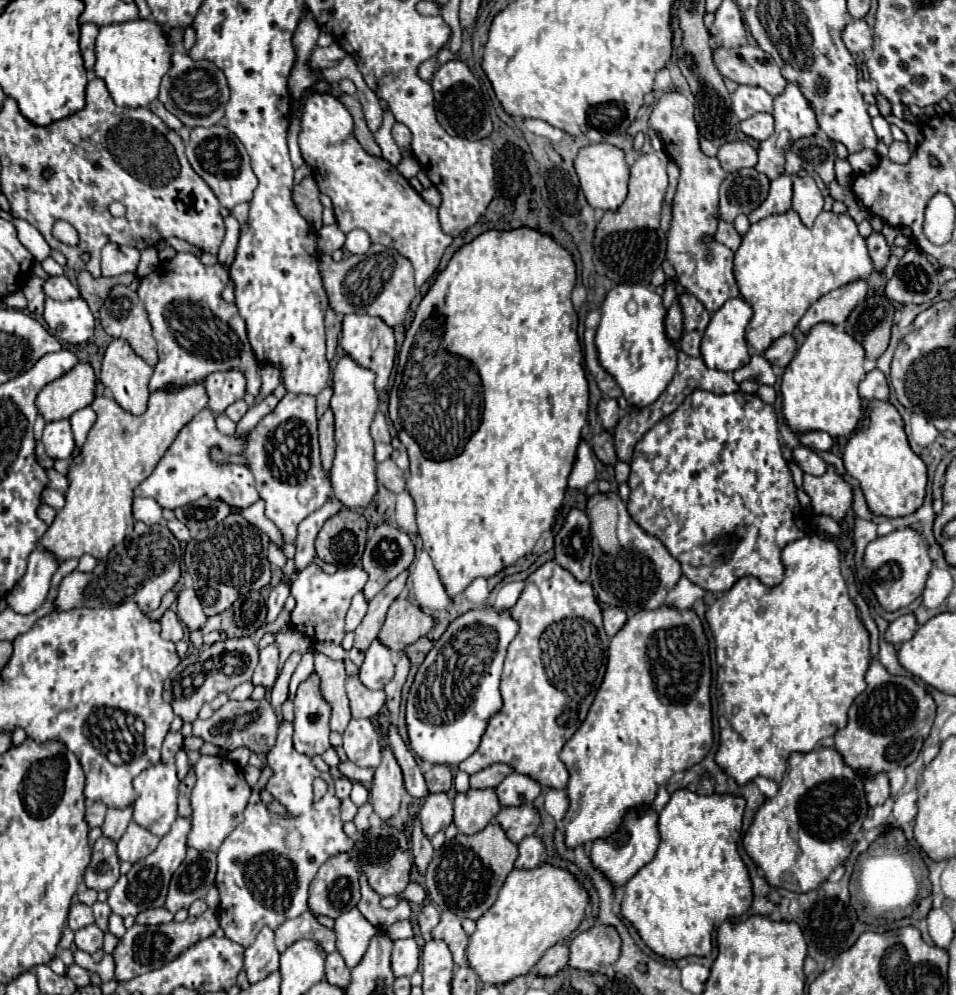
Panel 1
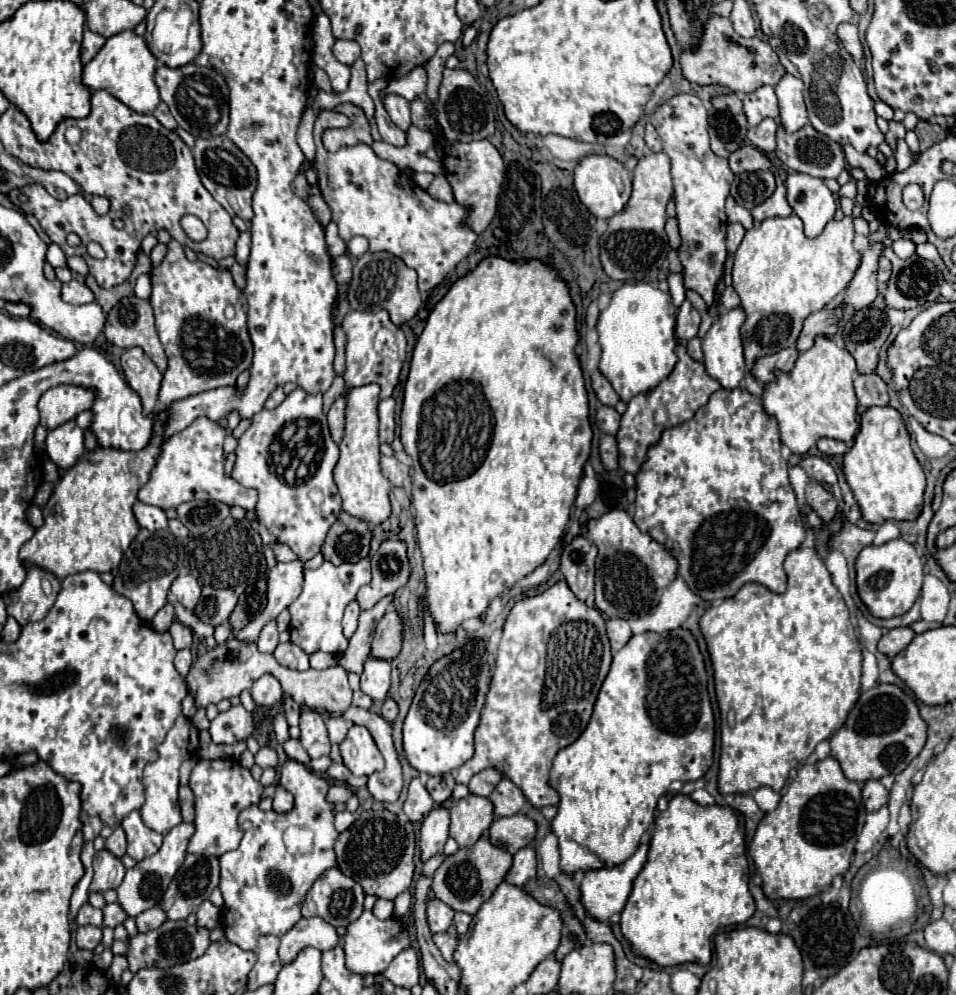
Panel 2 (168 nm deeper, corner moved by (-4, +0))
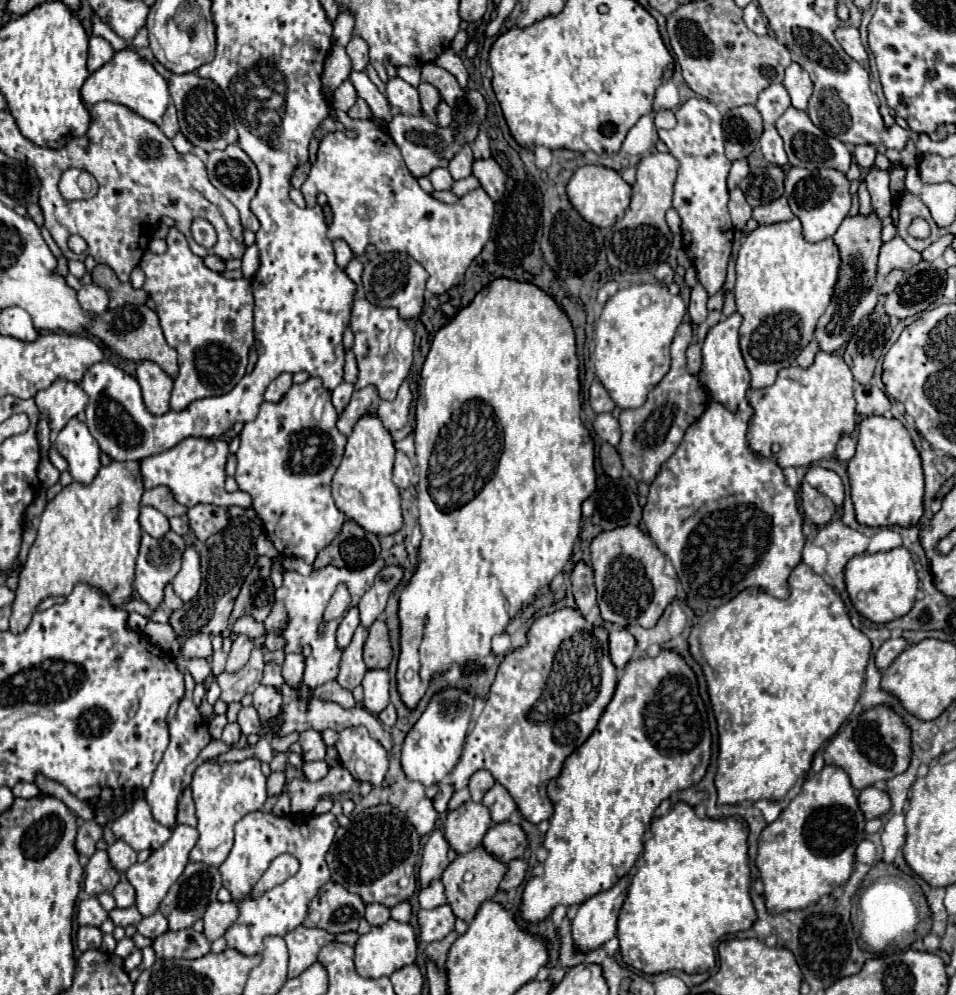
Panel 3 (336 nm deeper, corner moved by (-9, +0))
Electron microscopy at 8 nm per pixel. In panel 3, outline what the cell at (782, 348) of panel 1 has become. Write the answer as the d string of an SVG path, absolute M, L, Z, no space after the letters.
M872 212L870 216L848 216L844 218L840 230L834 234L834 244L838 246L840 252L840 272L838 272L838 282L834 286L834 294L832 300L826 308L826 312L822 314L822 318L818 320L816 326L816 340L820 344L822 352L836 352L840 350L852 336L854 328L858 326L858 322L862 320L862 316L870 314L876 308L878 302L878 254L882 248L882 220L878 218L876 212Z

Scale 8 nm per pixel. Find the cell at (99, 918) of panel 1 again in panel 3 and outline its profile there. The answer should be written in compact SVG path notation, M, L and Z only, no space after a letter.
M130 906L130 908L124 908L124 910L120 910L120 908L114 908L112 912L110 912L110 918L112 918L112 922L116 924L116 926L130 926L130 924L138 924L140 920L142 920L142 914L138 912L138 908L136 906Z

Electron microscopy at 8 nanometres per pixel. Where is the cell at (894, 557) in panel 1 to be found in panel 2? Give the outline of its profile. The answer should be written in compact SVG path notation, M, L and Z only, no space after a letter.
M895 538L887 544L881 544L881 546L865 546L857 558L857 590L859 590L859 596L861 600L869 606L871 614L877 616L877 618L893 618L893 616L901 616L905 614L913 604L915 600L919 598L919 592L921 592L921 584L923 584L923 560L921 556L915 552L915 546L905 542L903 538Z

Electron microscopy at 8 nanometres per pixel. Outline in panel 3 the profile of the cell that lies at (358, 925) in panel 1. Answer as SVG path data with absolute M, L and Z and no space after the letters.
M388 920L384 926L374 926L368 934L360 936L356 942L356 972L364 978L382 978L392 976L398 968L414 964L416 960L416 936L410 924L400 924Z

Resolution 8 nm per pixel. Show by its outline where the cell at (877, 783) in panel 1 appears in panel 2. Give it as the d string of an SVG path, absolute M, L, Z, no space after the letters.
M869 780L863 786L863 804L869 812L879 810L889 800L889 790L881 784L881 780Z

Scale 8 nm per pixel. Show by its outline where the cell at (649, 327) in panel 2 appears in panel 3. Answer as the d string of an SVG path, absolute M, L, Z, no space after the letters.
M634 284L608 298L596 324L592 362L596 376L620 410L640 408L646 402L648 390L664 378L668 372L668 350L684 316L684 300L672 296L664 284Z

